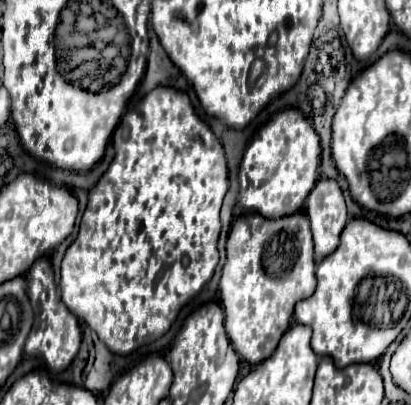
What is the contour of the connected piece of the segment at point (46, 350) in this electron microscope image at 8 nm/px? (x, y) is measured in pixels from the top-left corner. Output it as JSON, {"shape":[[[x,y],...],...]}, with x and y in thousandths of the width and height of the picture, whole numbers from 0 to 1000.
{"shape":[[[100,635],[95,644],[85,644],[85,654],[66,669],[61,689],[66,689],[66,709],[71,709],[75,758],[80,758],[80,773],[85,773],[80,812],[75,812],[75,822],[66,832],[66,847],[61,847],[61,872],[75,877],[75,881],[105,881],[109,896],[129,916],[153,916],[182,886],[182,877],[192,867],[192,852],[197,852],[192,793],[148,748],[134,694],[129,694],[129,664],[124,664],[124,649],[119,649],[114,635]]]}

